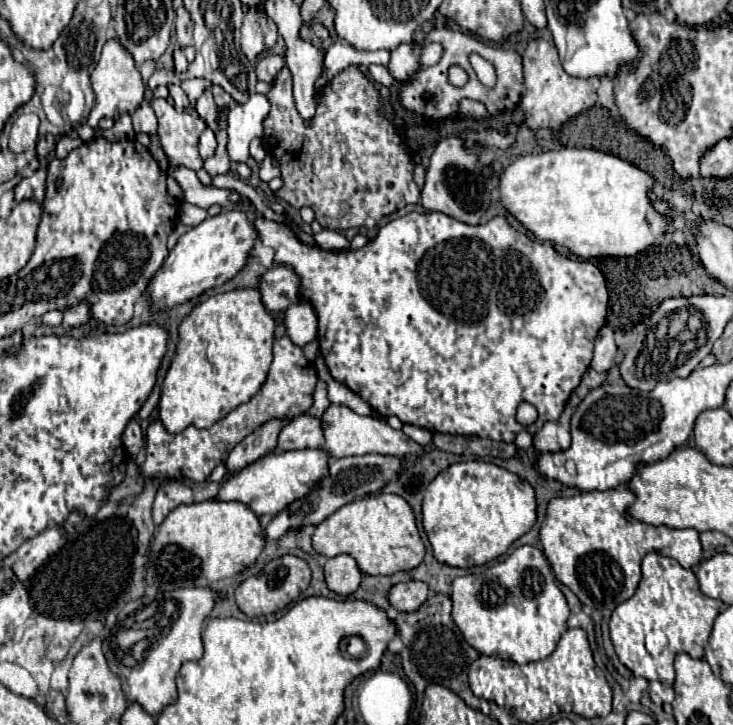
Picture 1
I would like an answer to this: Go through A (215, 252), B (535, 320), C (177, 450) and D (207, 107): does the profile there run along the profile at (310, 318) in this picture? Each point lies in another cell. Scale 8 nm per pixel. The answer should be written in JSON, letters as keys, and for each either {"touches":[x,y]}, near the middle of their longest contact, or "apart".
{"A":"apart","B":{"touches":[314,313]},"C":{"touches":[292,342]},"D":"apart"}

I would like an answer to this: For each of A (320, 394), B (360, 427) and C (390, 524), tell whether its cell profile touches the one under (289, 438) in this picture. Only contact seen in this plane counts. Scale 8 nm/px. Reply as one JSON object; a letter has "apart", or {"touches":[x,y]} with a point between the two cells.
{"A":{"touches":[311,416]},"B":{"touches":[321,432]},"C":"apart"}

